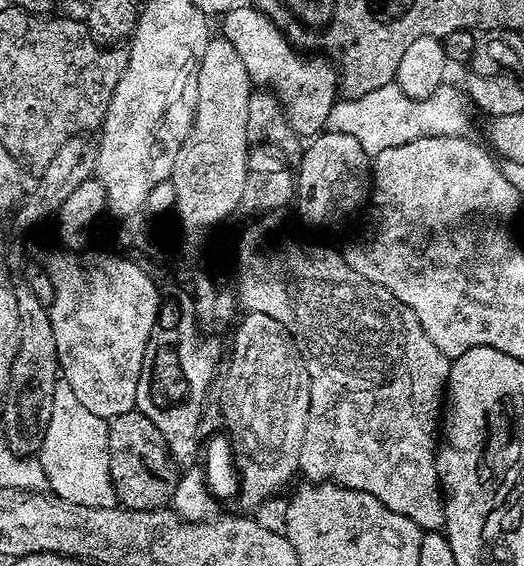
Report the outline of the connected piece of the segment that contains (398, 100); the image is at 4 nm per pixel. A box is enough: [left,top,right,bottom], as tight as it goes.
[328,82,470,157]

